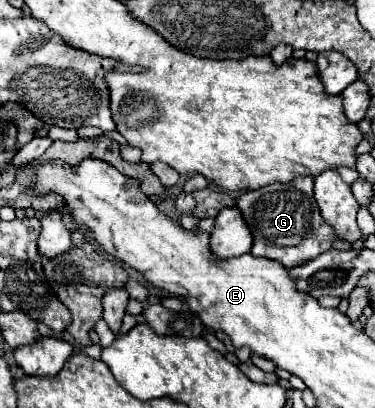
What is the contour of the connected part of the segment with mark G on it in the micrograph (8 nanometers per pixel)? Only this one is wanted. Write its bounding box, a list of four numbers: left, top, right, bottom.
[236,177,336,269]

